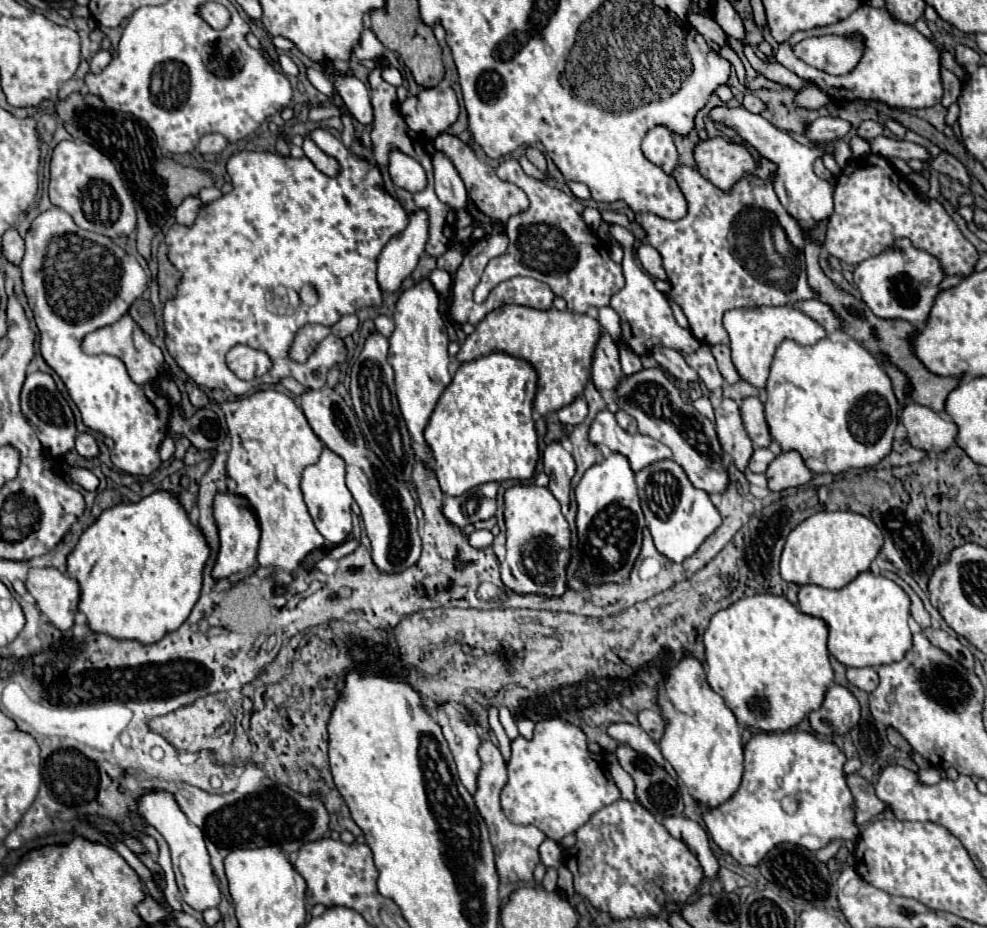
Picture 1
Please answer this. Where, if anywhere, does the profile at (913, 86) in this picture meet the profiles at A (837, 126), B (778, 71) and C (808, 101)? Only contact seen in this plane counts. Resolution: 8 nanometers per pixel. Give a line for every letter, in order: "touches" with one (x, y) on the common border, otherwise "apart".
A: apart
B: touches (794, 72)
C: touches (822, 91)

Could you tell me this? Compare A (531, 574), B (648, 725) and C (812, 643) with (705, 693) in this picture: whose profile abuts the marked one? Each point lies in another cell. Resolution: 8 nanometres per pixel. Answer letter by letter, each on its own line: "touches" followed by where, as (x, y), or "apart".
A: apart
B: touches (664, 725)
C: touches (719, 695)

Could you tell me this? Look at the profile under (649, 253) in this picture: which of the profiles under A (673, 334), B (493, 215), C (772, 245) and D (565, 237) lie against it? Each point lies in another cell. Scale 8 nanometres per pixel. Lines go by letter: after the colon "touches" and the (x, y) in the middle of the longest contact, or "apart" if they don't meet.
A: touches (639, 264)
B: apart
C: touches (659, 256)
D: apart

